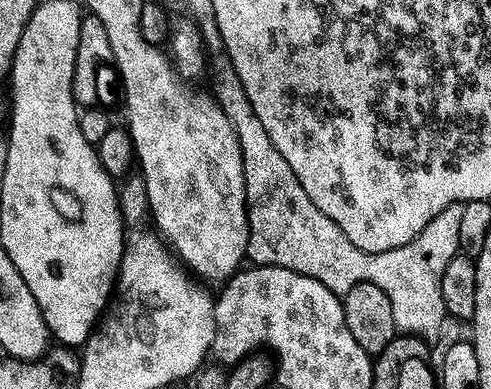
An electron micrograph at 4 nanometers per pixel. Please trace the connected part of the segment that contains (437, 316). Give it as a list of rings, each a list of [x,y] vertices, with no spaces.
[[[227,55],[211,57],[210,68],[216,82],[214,99],[219,104],[222,114],[236,127],[238,146],[242,152],[242,170],[244,171],[244,201],[248,207],[248,255],[253,265],[269,264],[286,270],[294,270],[303,276],[322,282],[331,292],[343,294],[358,282],[374,282],[374,286],[386,290],[386,298],[390,298],[390,307],[394,310],[394,322],[401,333],[421,338],[431,338],[446,321],[444,303],[442,302],[442,274],[450,258],[460,252],[458,229],[462,223],[463,204],[451,204],[442,210],[406,246],[398,246],[385,252],[363,252],[358,266],[362,266],[362,274],[354,276],[354,282],[328,282],[328,242],[334,244],[332,238],[344,242],[340,235],[342,230],[302,190],[294,170],[290,170],[290,162],[274,150],[274,142],[270,142],[270,134],[258,122],[258,114],[254,114],[254,106],[250,106],[250,98],[246,98],[246,90],[240,84],[238,74]]]

